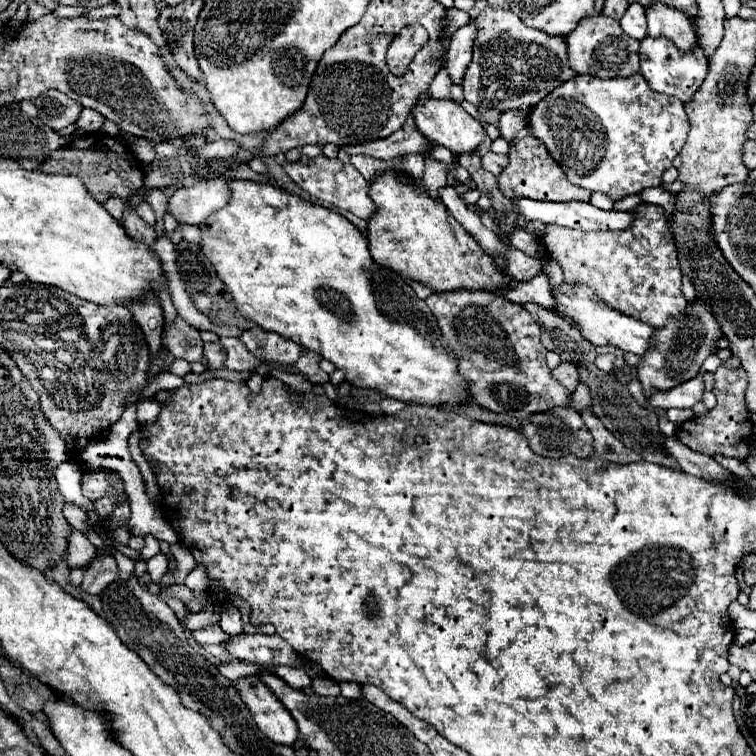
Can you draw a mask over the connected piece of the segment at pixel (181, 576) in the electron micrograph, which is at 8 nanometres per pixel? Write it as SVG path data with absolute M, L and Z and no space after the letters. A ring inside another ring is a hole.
M180 543L170 544L170 551L177 563L172 572L175 583L184 584L186 576L196 567L196 562L190 550Z

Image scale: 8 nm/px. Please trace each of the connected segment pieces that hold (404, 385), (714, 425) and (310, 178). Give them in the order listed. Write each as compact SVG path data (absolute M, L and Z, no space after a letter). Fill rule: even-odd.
M228 181L230 189L232 189L232 197L228 201L228 205L216 213L212 213L212 217L208 217L208 221L204 221L204 225L200 225L198 229L202 231L202 253L208 257L208 261L212 263L212 267L216 269L216 275L224 281L224 285L230 289L234 305L238 307L240 315L246 317L248 321L254 321L256 325L260 325L264 331L274 331L290 341L296 341L298 345L316 351L318 355L322 355L324 359L328 359L330 363L336 365L336 369L344 369L346 371L346 381L350 381L356 387L362 389L376 389L382 391L386 397L404 401L404 403L414 403L414 405L424 405L424 407L440 407L440 405L460 405L468 401L468 383L464 381L464 377L458 373L458 365L456 359L452 359L450 355L446 355L444 347L440 347L440 329L436 325L434 315L430 313L428 305L416 297L416 293L412 291L412 287L408 285L408 281L386 269L380 267L370 251L368 251L368 241L366 237L340 213L330 211L328 207L310 203L300 199L298 195L292 195L280 187L274 187L270 183L258 183L258 181Z
M724 365L718 367L714 373L716 387L713 389L718 403L712 411L708 411L704 417L694 417L686 423L680 425L678 429L678 439L690 447L692 451L704 453L704 455L714 455L720 453L724 457L732 457L738 461L744 461L750 453L750 441L752 441L752 421L750 413L744 405L744 391L748 387L748 377L744 369L726 369Z
M324 155L314 157L314 159L298 159L298 161L282 161L282 167L286 171L286 175L300 187L304 189L308 195L312 195L318 201L324 201L328 205L334 205L338 209L346 209L350 213L354 213L356 217L362 219L370 219L374 213L374 203L368 197L368 181L350 165L350 163L342 163L340 159L328 159Z

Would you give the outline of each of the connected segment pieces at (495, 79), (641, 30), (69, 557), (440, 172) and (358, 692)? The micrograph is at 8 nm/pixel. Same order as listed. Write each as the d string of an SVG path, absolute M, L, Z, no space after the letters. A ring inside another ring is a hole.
M486 7L474 17L478 27L474 39L474 57L464 75L464 97L476 107L492 107L498 111L520 109L530 113L552 89L576 77L568 67L566 41L550 37L538 29L526 27L512 11Z
M632 3L628 7L628 11L624 13L624 17L620 19L622 31L628 33L628 37L642 41L646 37L646 11L642 5Z
M72 529L70 533L70 545L66 551L66 563L70 569L80 569L80 567L88 567L94 557L98 557L100 551L88 541L86 535L82 535L80 531Z
M426 157L426 171L424 171L424 179L422 179L422 187L430 193L430 197L438 199L438 189L446 187L446 169L442 163L434 161L432 157Z
M342 682L339 683L341 688L341 695L348 698L348 699L357 699L360 697L362 698L362 690L361 685L359 686L358 683L349 683L349 682Z

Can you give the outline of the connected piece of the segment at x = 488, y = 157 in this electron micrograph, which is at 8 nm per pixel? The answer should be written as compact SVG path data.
M488 151L488 153L482 157L482 167L484 167L486 171L490 171L492 175L500 175L506 165L508 165L508 155L498 155L498 153Z

